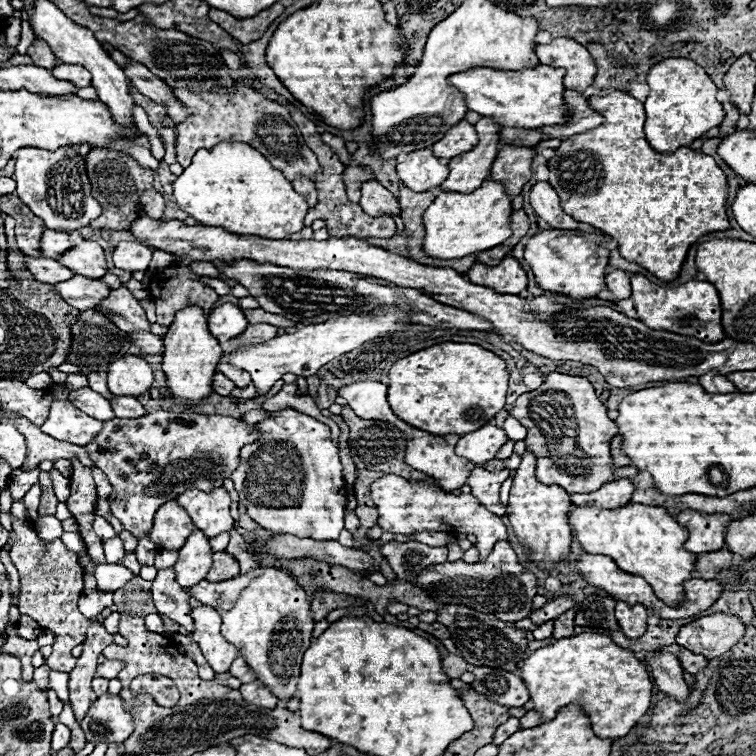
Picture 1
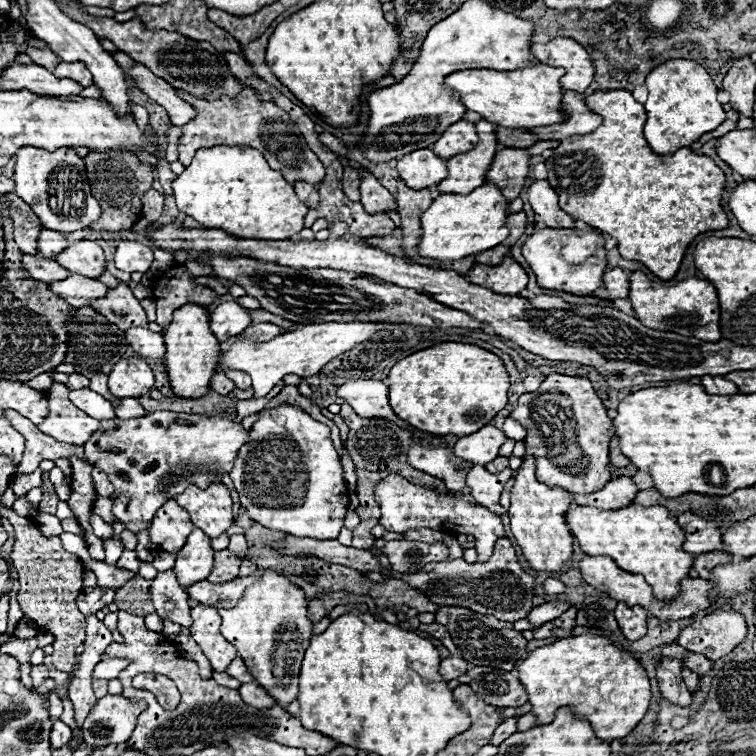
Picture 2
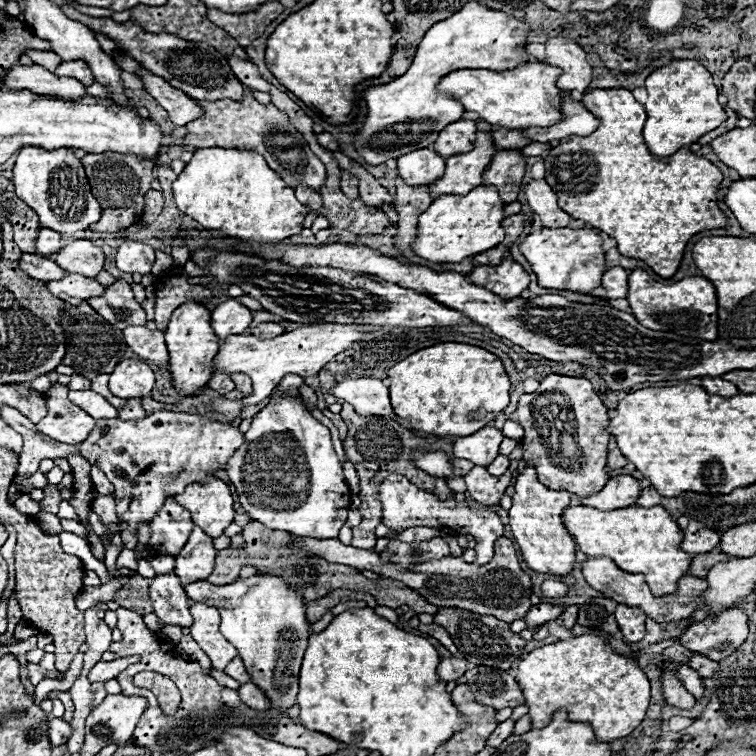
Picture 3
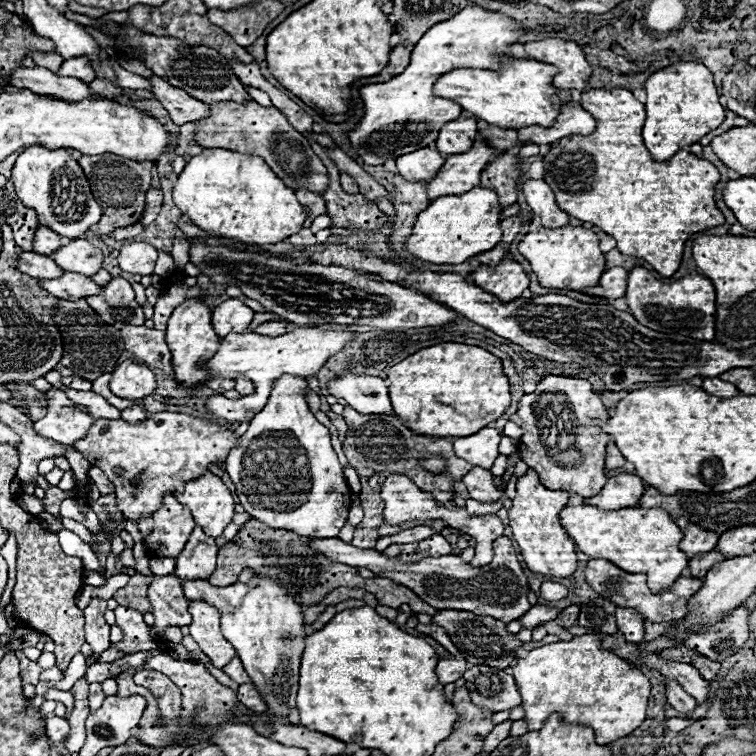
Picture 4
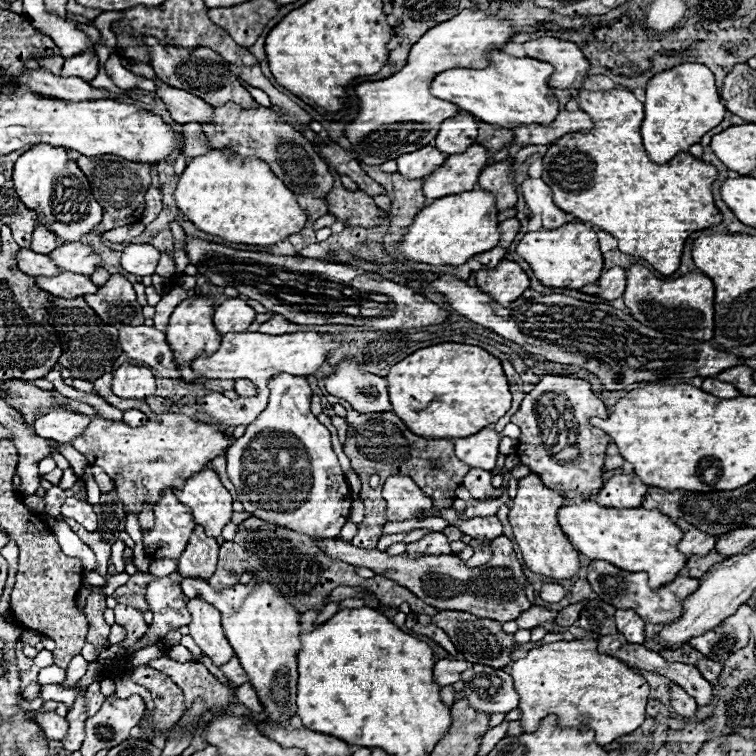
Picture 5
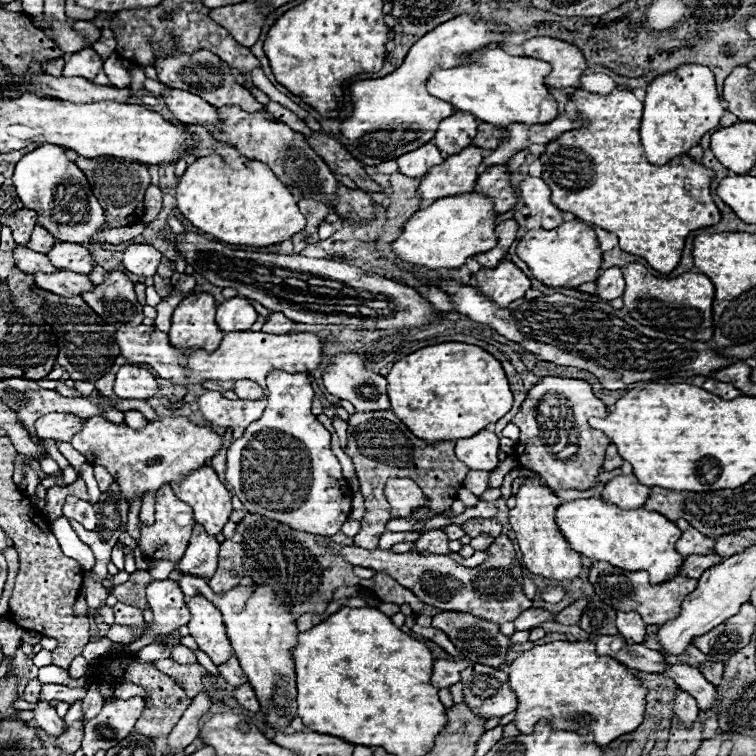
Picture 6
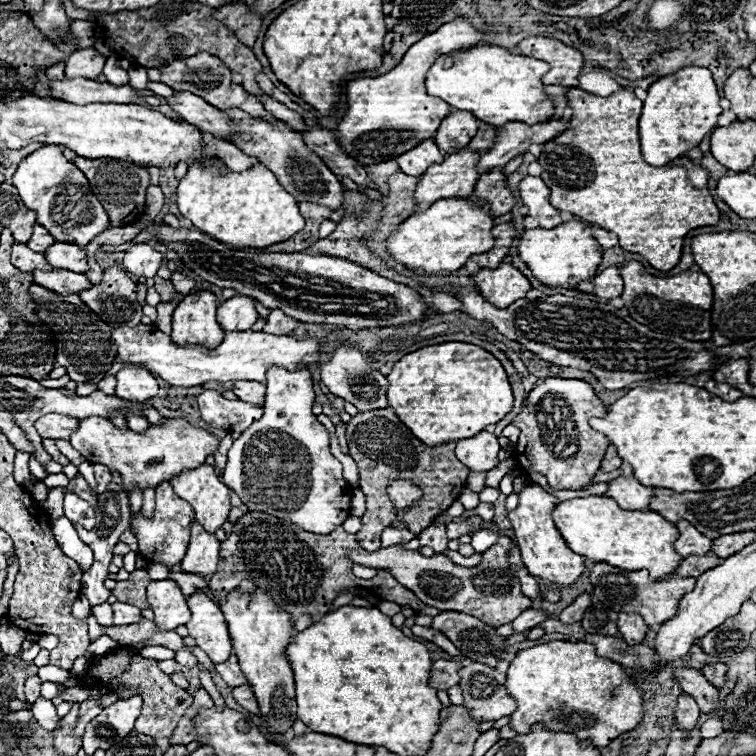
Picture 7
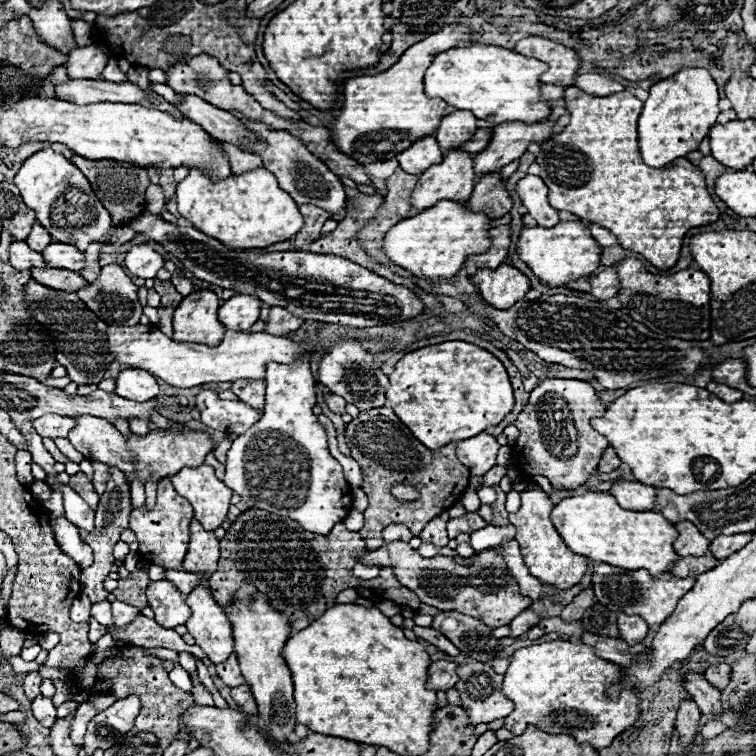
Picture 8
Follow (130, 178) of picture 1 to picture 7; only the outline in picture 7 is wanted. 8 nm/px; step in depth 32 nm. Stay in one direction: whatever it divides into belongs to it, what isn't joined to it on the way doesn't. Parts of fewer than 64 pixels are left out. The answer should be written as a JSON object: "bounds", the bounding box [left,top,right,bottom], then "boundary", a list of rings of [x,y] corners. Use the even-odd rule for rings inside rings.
{"bounds":[72,156,150,226],"boundary":[[[76,156],[72,162],[90,180],[92,192],[96,194],[96,198],[102,202],[102,206],[106,208],[106,212],[110,216],[110,226],[126,226],[126,224],[132,224],[144,216],[144,208],[146,208],[144,206],[144,194],[146,194],[146,188],[150,186],[150,176],[148,176],[148,170],[144,166],[114,160],[114,158],[88,160],[82,156]]]}

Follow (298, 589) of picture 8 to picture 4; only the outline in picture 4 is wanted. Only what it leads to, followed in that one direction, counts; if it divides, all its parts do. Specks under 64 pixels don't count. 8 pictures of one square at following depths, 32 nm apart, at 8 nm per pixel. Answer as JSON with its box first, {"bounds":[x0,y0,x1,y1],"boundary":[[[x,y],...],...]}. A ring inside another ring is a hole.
{"bounds":[208,518,438,616],"boundary":[[[250,518],[240,528],[240,532],[236,536],[240,538],[238,542],[228,542],[218,552],[218,566],[216,566],[214,574],[208,578],[208,582],[212,586],[218,586],[218,588],[230,586],[230,584],[238,582],[238,576],[244,568],[252,568],[256,572],[256,576],[260,576],[260,578],[274,578],[274,580],[282,582],[284,590],[288,590],[288,594],[294,596],[294,600],[302,608],[320,604],[326,598],[326,594],[330,594],[338,586],[348,586],[348,588],[364,588],[364,590],[372,592],[382,606],[400,608],[400,604],[408,604],[414,614],[430,614],[430,616],[434,616],[438,612],[436,608],[432,608],[430,604],[420,600],[406,586],[400,586],[392,580],[382,578],[382,576],[362,578],[354,566],[330,562],[326,556],[316,554],[314,548],[310,546],[310,538],[306,538],[306,536],[294,534],[290,530],[270,528],[264,522],[258,522],[256,518]]]}

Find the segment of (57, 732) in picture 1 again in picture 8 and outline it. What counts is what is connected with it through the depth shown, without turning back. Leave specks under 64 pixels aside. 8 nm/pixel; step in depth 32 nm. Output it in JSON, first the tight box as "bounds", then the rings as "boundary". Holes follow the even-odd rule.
{"bounds":[32,696,56,728],"boundary":[[[36,696],[32,700],[32,712],[40,720],[40,724],[46,726],[46,728],[52,728],[52,724],[56,722],[56,708],[54,708],[54,704],[52,704],[50,698]]]}

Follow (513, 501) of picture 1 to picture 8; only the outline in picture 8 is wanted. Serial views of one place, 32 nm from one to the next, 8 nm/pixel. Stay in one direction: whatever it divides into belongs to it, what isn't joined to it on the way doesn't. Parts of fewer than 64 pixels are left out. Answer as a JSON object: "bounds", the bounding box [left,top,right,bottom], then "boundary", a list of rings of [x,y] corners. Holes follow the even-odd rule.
{"bounds":[510,488,588,590],"boundary":[[[540,488],[524,490],[522,492],[522,506],[516,514],[510,514],[510,522],[516,526],[516,540],[520,542],[524,564],[528,566],[530,574],[538,578],[540,582],[552,584],[554,588],[568,590],[576,586],[582,576],[588,570],[588,562],[584,556],[574,554],[564,542],[562,536],[554,530],[554,524],[550,522],[550,506],[554,506],[554,498],[542,492]]]}

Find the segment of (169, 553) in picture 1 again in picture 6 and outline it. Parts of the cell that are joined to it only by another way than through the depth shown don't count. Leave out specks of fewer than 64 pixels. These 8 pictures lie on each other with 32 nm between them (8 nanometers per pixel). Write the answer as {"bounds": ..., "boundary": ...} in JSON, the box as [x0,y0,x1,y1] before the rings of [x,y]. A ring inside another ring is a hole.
{"bounds":[150,560,174,578],"boundary":[[[160,560],[160,562],[156,562],[156,564],[150,568],[150,574],[152,574],[154,578],[168,578],[172,570],[174,570],[174,564],[172,564],[172,562]]]}

